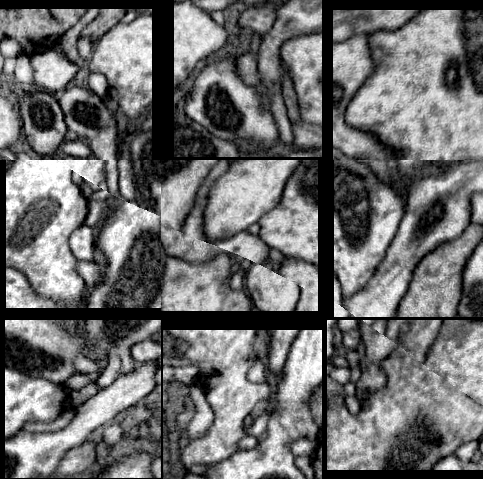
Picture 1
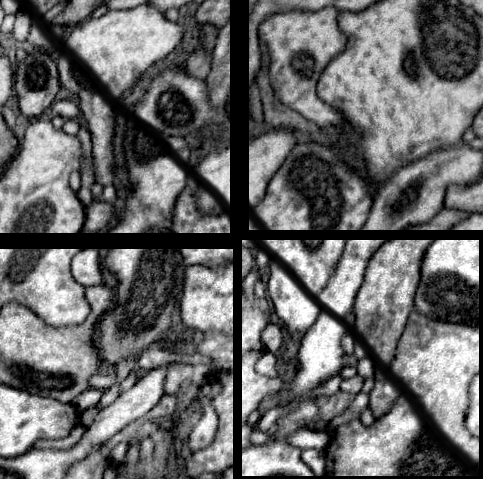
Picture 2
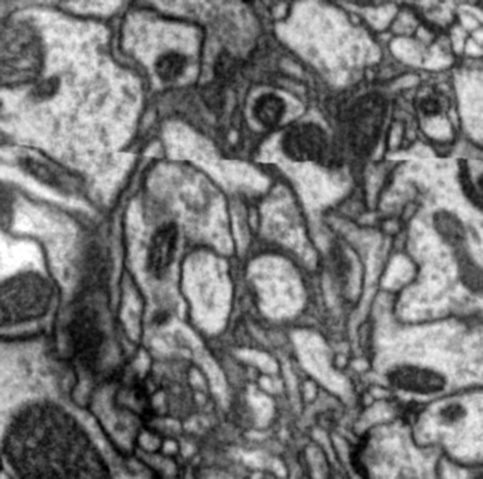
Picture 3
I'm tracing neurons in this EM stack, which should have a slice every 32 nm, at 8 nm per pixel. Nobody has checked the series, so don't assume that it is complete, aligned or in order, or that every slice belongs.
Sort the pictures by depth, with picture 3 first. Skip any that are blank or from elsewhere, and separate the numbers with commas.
3, 2, 1

